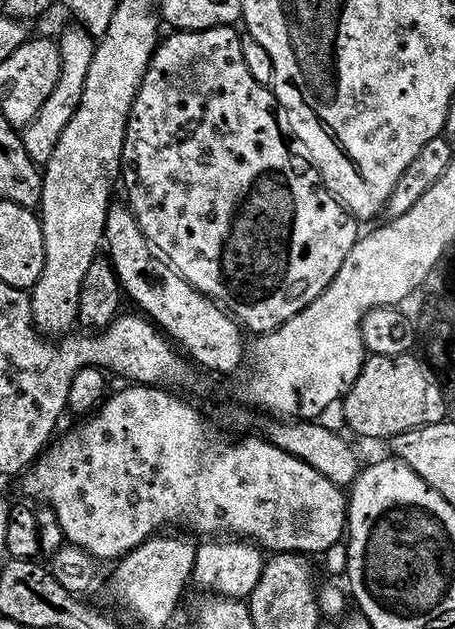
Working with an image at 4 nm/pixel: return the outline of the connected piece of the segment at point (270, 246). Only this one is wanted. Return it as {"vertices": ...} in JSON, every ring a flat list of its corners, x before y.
{"vertices":[[225,25,215,26,211,30,184,30,172,33,172,38,167,36,162,39,164,48,159,51,147,86,144,86,142,92,135,93,135,102,131,105,130,114,127,115,127,133,123,135,121,167,123,166,123,182,127,185,126,201,139,225,139,230,150,245,166,259,170,269,180,274,194,290,210,298,220,310,234,318,239,326,248,331,251,329,255,336,262,336,282,328,291,317,297,316,326,292,341,271,341,266,345,264,346,256,356,246,357,237,354,228,351,227,352,219,348,211,327,185,318,166,310,158,299,162,299,158,294,158,285,148,283,138,279,135,277,120,281,114,277,109,274,93,268,87,266,90,251,75,251,70,247,67,247,58,243,55,243,46,231,29,230,25]]}

